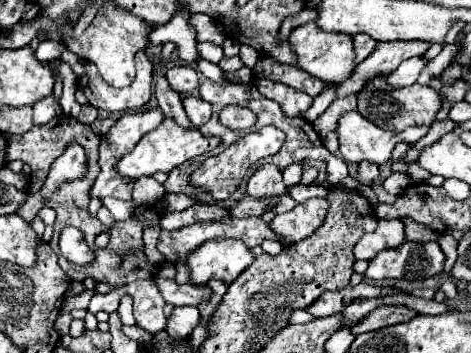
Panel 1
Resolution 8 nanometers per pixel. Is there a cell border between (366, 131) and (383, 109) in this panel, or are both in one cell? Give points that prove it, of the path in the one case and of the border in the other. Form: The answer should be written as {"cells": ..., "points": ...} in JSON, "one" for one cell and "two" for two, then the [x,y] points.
{"cells":"two","points":[[356,110],[365,119],[377,125],[377,127],[392,131],[393,133],[402,133],[409,127],[414,126],[430,126]]}

